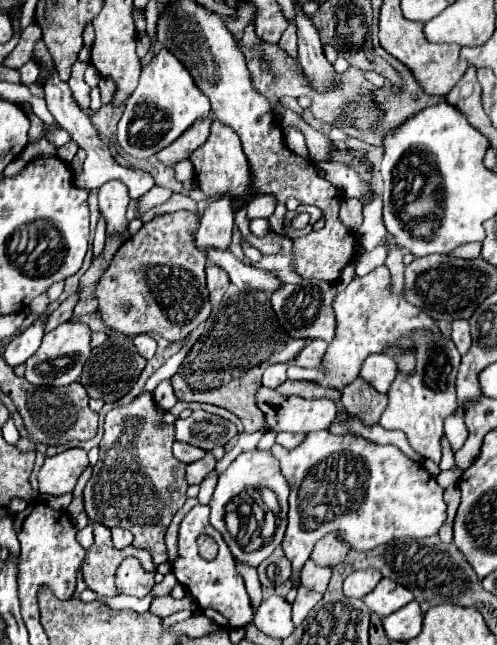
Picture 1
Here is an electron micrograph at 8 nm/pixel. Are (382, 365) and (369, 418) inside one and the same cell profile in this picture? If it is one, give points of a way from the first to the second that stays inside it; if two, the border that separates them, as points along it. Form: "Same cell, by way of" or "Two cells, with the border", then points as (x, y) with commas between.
Two cells, with the border (359, 377), (362, 377), (364, 380), (366, 380), (366, 382), (370, 384), (372, 388), (375, 388), (375, 391), (378, 391), (380, 394), (387, 395)

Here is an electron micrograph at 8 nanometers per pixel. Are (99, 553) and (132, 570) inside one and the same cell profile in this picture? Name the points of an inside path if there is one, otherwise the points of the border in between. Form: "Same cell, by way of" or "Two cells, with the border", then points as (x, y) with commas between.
Two cells, with the border (119, 594), (117, 584), (115, 583), (115, 575), (118, 567), (126, 558), (137, 558), (146, 572), (155, 571)

